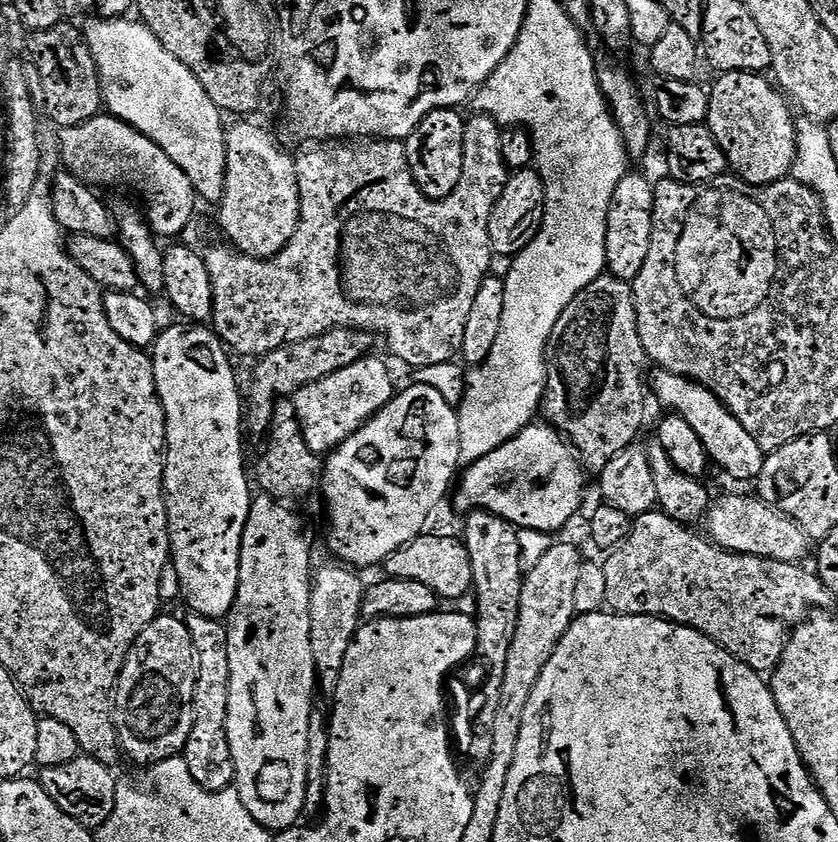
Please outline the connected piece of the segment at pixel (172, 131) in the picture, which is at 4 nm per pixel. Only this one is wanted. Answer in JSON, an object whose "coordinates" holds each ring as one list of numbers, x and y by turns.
{"coordinates":[[127,19,100,22,86,36,100,70,101,87,106,89,104,103,107,111,152,139,188,175,201,201,223,201,228,190,228,138,222,109,212,101,210,94,206,94,202,82,194,78,192,71,171,56,143,23,128,23]]}

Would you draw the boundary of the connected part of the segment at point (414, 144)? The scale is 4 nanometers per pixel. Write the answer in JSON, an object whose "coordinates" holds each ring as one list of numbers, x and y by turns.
{"coordinates":[[456,110,431,112,406,141,414,182,429,200,444,200,455,192,464,177,466,155,466,120]]}

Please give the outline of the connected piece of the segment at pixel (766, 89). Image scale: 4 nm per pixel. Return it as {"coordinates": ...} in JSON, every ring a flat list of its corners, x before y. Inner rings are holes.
{"coordinates":[[751,73,728,74,720,78,716,89,710,92,706,121,707,130,728,159,729,169,741,180,757,186,787,180,796,167,796,120,784,109,781,93,764,79,763,75],[716,104,728,105,724,113,720,113]]}

